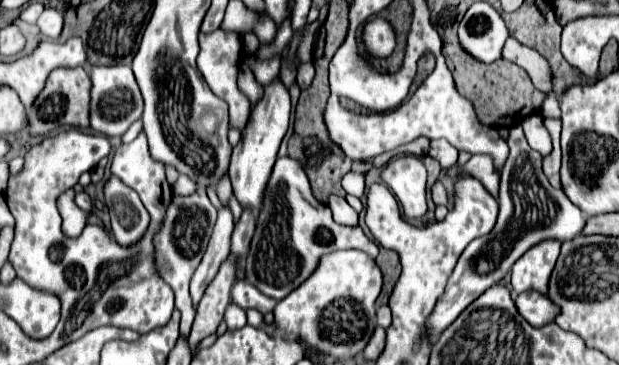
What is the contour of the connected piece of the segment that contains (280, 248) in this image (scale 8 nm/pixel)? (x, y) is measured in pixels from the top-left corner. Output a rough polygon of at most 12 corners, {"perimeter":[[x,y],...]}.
{"perimeter":[[296,159],[274,165],[246,279],[280,301],[320,257],[376,242],[308,201]]}

